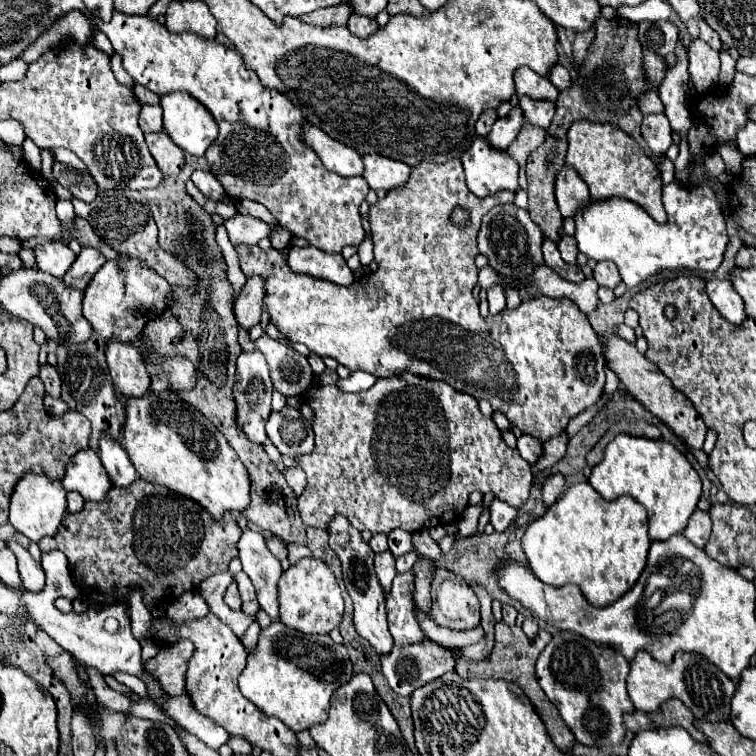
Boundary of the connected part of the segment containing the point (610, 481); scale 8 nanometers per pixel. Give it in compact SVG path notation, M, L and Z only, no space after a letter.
M628 434L616 436L604 450L602 462L592 468L588 482L604 500L614 500L622 494L636 498L648 510L652 540L668 540L672 534L682 532L700 500L700 476L684 454L666 440L648 440Z

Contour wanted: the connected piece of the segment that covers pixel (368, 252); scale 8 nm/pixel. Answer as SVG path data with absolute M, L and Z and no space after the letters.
M362 216L361 221L365 231L365 237L364 242L358 248L358 256L360 256L360 264L362 266L368 266L374 260L374 254L372 254L372 235L369 221Z

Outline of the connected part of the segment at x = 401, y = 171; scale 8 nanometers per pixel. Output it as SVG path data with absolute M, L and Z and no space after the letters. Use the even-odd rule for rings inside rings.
M368 154L362 156L362 160L364 160L364 180L372 190L402 188L412 172L408 164L380 154Z

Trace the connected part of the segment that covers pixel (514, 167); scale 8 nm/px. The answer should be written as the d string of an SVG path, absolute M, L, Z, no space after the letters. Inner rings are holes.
M476 136L472 146L462 154L468 188L484 198L500 190L518 190L518 164L506 150L494 150L494 146Z

